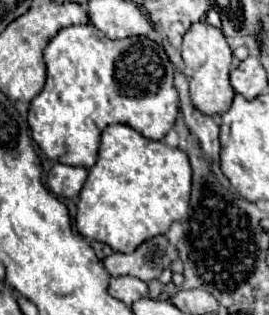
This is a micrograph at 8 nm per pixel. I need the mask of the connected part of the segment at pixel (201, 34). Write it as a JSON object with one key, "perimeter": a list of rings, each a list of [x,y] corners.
{"perimeter":[[[198,21],[184,35],[184,47],[182,47],[184,75],[190,83],[192,105],[198,107],[198,111],[202,111],[204,115],[222,115],[230,109],[230,103],[234,99],[234,89],[230,87],[230,81],[228,81],[230,59],[232,59],[232,51],[220,29],[204,21]]]}

